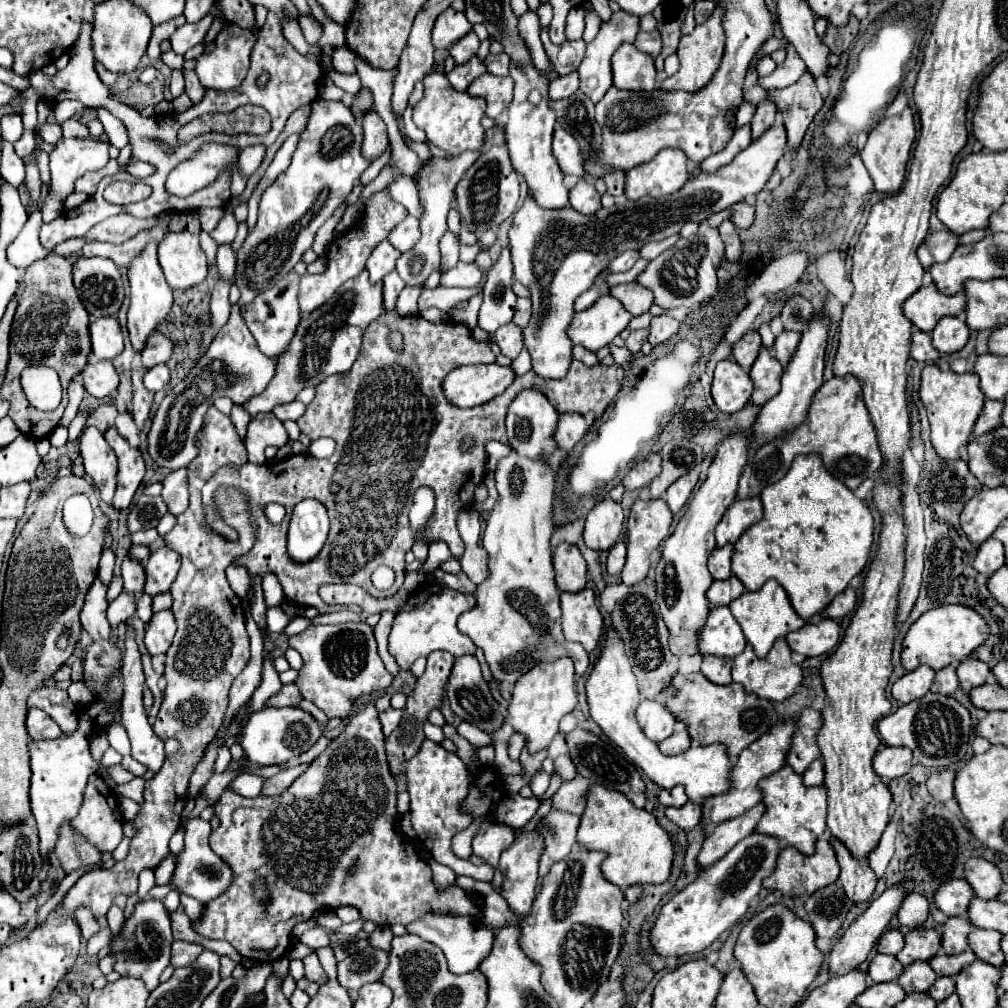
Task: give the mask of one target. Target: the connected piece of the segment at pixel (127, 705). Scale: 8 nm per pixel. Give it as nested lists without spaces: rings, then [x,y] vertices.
[[[126,629],[124,635],[124,657],[122,657],[122,679],[124,679],[124,697],[122,697],[122,725],[128,731],[128,739],[132,745],[130,755],[142,763],[144,767],[148,767],[150,771],[158,771],[166,759],[164,753],[164,741],[156,737],[156,733],[152,731],[152,725],[148,723],[144,705],[142,705],[142,685],[144,685],[144,673],[142,673],[142,661],[140,661],[140,651],[136,645],[136,633],[134,629]]]

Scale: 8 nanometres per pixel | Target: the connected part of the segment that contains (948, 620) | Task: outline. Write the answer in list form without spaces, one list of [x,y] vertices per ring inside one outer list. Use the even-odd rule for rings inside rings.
[[[950,605],[950,607],[936,607],[926,611],[926,615],[920,615],[916,623],[908,629],[904,643],[902,643],[902,667],[906,671],[914,671],[920,665],[928,665],[934,671],[954,663],[964,661],[978,645],[984,643],[988,637],[988,625],[986,621],[970,607],[962,605]]]

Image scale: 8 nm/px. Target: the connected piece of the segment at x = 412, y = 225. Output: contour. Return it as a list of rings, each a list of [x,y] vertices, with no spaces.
[[[406,215],[404,221],[400,221],[394,231],[388,235],[388,241],[398,249],[398,251],[408,251],[418,241],[418,219],[412,215]]]

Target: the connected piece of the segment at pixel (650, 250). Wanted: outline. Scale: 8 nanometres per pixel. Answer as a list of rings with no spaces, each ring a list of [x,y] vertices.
[[[674,235],[674,237],[670,237],[670,239],[664,239],[664,241],[658,241],[658,243],[646,243],[646,245],[640,247],[638,255],[640,255],[642,259],[648,259],[648,261],[650,261],[650,259],[658,257],[662,251],[666,251],[668,247],[672,247],[676,241],[678,241],[678,235]]]

